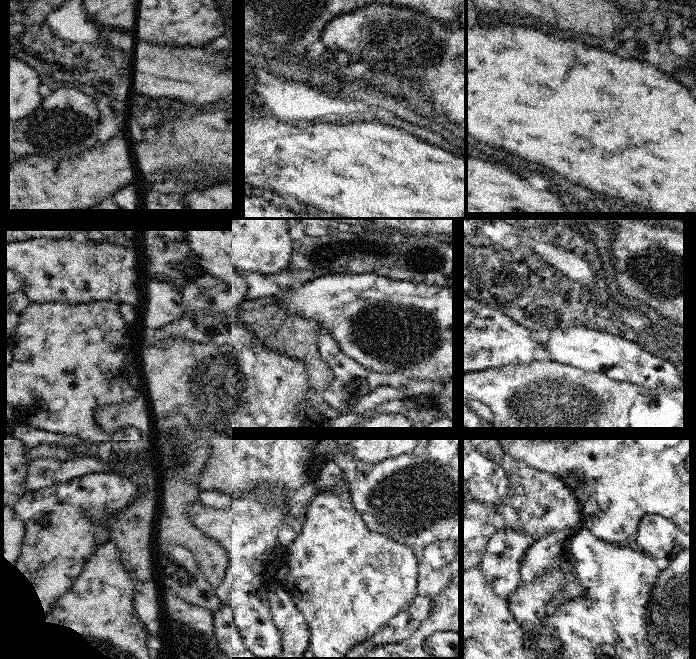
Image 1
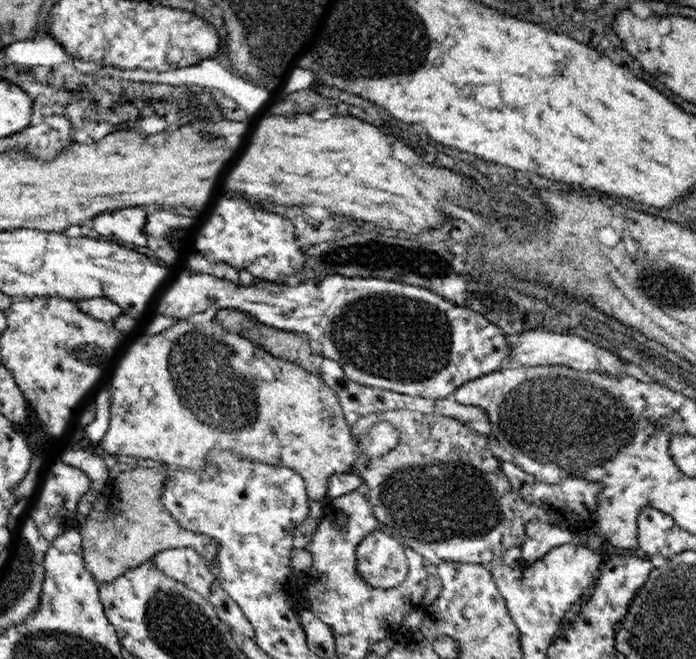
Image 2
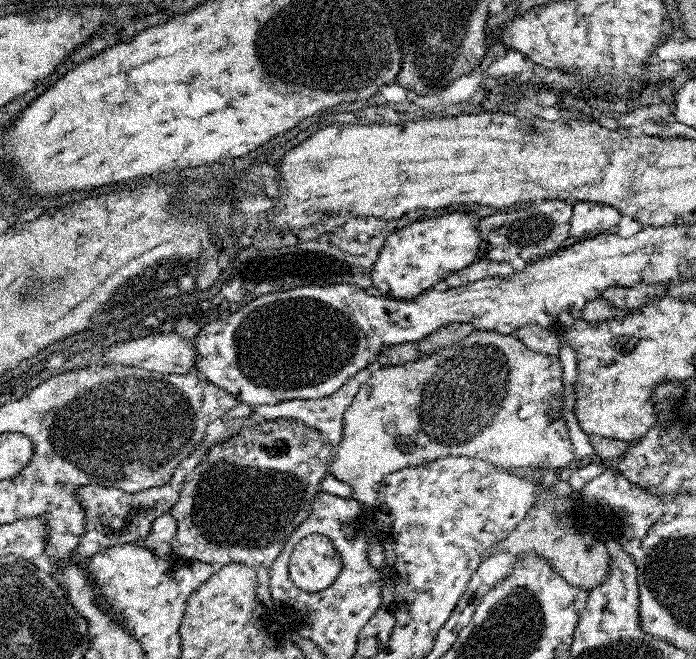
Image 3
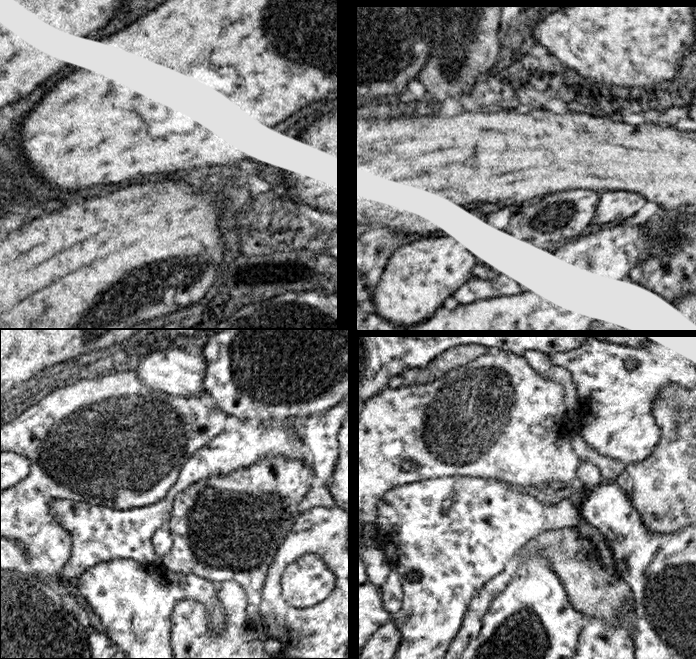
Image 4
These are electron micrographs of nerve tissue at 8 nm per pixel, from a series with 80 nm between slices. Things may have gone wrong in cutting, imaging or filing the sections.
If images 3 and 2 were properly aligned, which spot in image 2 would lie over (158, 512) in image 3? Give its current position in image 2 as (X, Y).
(534, 510)

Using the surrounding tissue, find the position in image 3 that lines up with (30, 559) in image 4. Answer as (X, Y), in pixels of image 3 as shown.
(37, 548)

